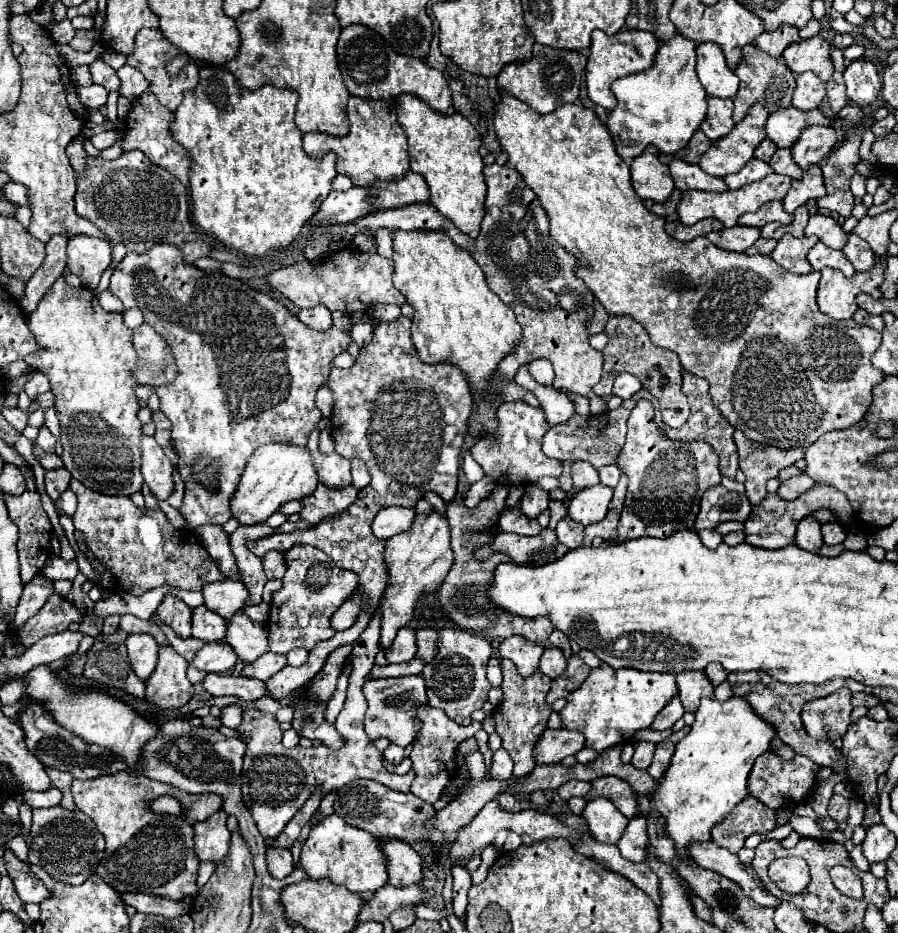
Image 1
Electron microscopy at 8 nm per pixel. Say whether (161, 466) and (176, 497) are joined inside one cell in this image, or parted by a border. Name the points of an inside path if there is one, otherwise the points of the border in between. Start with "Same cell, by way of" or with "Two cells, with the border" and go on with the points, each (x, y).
Two cells, with the border (167, 500), (169, 498), (169, 495), (171, 495), (171, 493), (174, 491), (174, 466)

